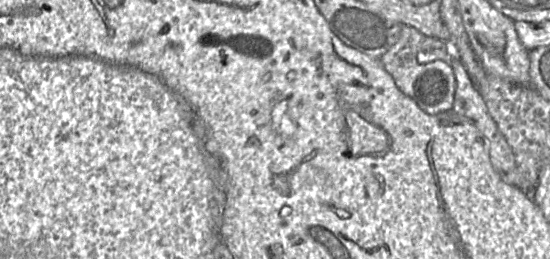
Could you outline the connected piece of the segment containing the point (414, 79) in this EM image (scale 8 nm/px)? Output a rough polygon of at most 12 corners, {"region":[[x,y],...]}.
{"region":[[402,26],[380,62],[425,113],[452,109],[449,62],[422,64],[424,37]]}

